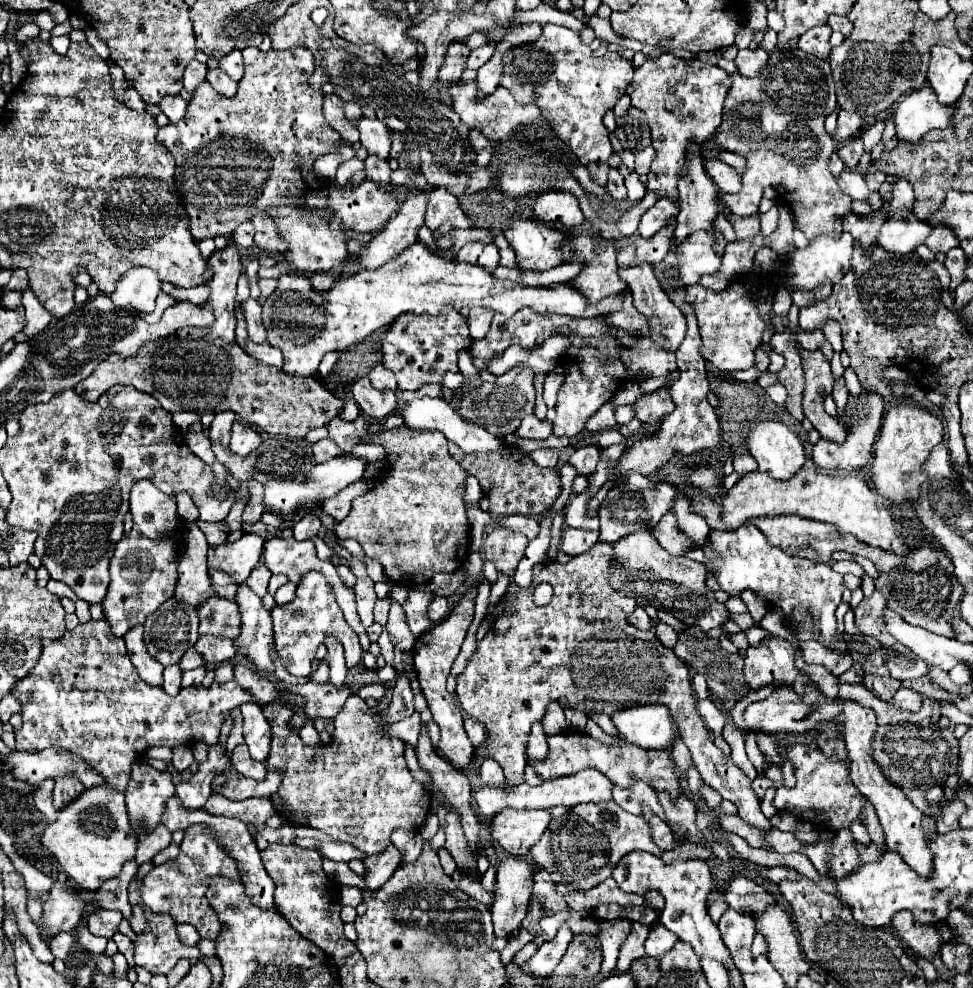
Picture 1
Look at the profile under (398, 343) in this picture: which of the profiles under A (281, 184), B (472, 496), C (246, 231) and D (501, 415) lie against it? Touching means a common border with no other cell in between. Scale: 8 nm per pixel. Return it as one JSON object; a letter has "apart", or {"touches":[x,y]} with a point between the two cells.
{"A":"apart","B":"apart","C":"apart","D":"apart"}

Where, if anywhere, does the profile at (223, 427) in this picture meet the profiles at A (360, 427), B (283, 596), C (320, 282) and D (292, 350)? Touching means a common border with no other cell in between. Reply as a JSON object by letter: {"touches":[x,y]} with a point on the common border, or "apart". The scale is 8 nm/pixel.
{"A":"apart","B":"apart","C":"apart","D":"apart"}

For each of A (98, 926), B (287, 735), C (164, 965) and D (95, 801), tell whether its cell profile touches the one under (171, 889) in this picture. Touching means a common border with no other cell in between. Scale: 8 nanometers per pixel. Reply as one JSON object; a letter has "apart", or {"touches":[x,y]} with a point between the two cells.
{"A":"apart","B":"apart","C":{"touches":[151,909]},"D":"apart"}

